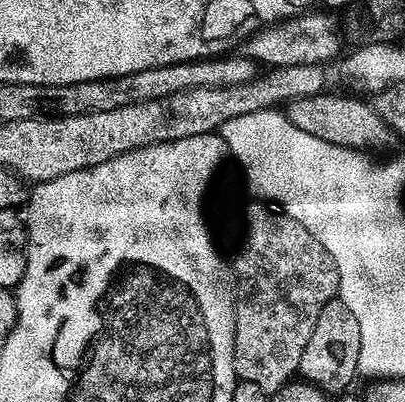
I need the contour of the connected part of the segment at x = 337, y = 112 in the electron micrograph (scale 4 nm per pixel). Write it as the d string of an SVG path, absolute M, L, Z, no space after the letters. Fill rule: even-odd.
M324 92L313 96L301 96L286 103L287 119L301 132L309 132L309 136L317 136L317 140L325 140L329 144L348 146L351 150L364 151L367 146L375 146L383 138L385 123L374 105L362 102L359 98L346 98L343 94Z

